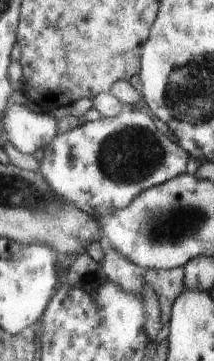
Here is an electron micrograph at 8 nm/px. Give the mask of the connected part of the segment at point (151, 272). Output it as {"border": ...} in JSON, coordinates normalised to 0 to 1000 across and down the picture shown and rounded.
{"border":[[[860,737],[790,748],[701,742],[668,756],[678,784],[692,784],[738,820],[752,850],[757,900],[776,900],[790,892],[813,831],[869,801],[864,784],[855,781],[855,745]]]}

